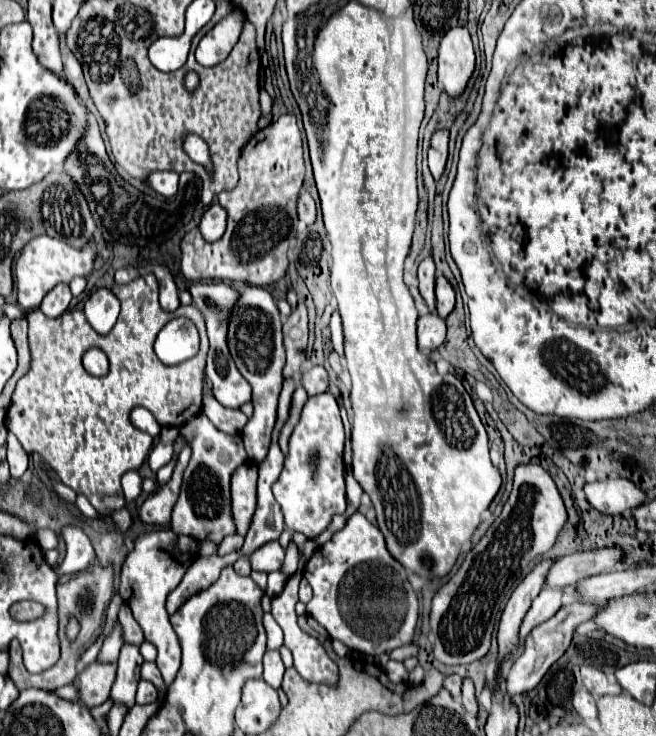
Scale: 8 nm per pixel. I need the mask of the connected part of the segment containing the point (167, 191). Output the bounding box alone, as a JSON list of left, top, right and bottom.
[148,171,178,197]

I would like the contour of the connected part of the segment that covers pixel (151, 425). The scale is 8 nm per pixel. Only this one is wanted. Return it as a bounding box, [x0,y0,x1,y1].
[130,407,160,437]

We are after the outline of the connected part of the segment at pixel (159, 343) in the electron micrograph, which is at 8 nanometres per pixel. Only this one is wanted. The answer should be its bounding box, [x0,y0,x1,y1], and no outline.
[154,317,198,365]

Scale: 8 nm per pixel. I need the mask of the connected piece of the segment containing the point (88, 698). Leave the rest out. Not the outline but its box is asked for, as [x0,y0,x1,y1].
[76,663,116,709]

